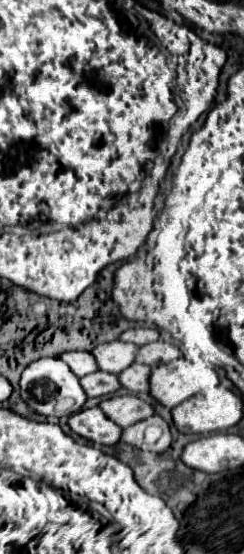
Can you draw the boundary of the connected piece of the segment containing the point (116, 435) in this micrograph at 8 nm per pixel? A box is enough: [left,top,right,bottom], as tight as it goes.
[68,407,122,445]

